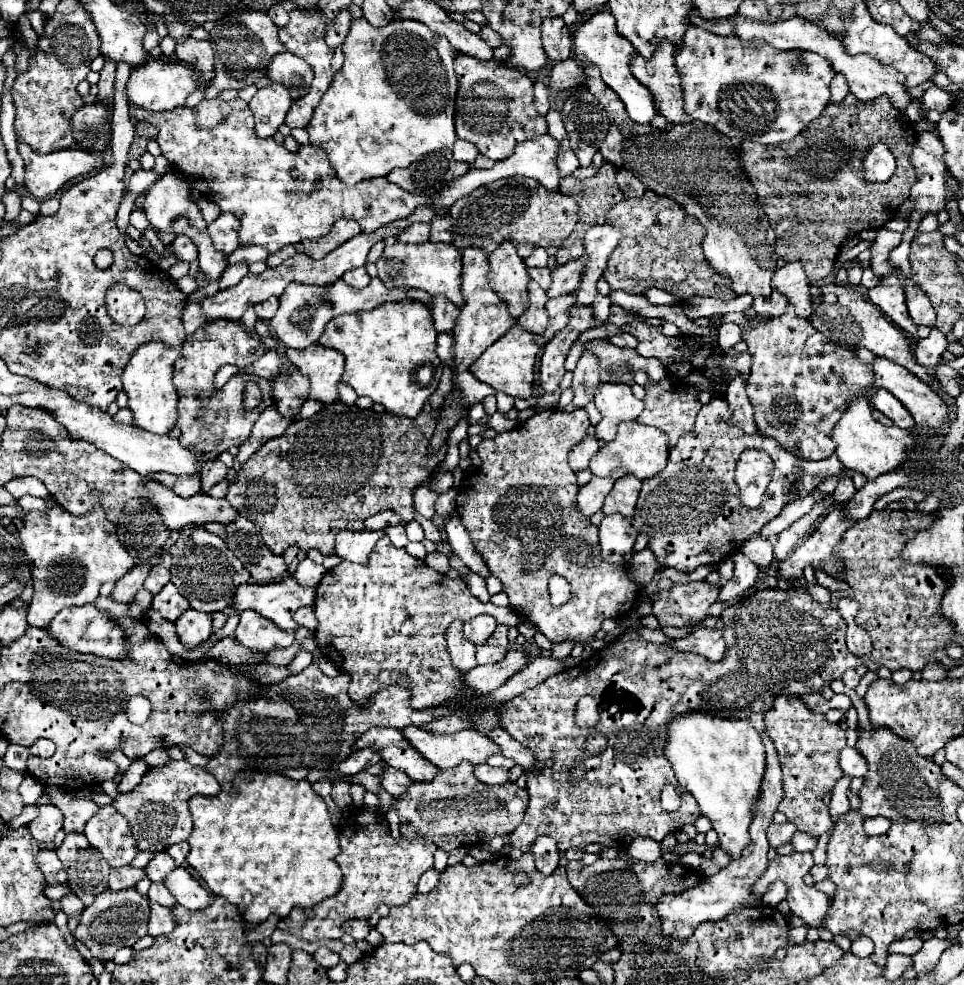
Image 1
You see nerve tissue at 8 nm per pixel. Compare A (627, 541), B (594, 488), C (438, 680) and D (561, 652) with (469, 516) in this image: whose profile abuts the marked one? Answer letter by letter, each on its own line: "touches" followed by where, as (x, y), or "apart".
A: touches (600, 552)
B: touches (578, 505)
C: touches (515, 611)
D: touches (565, 640)

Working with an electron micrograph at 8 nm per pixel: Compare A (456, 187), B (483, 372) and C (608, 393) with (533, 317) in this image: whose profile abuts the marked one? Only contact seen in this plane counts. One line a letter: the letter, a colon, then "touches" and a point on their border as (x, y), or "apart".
A: apart
B: touches (524, 329)
C: apart

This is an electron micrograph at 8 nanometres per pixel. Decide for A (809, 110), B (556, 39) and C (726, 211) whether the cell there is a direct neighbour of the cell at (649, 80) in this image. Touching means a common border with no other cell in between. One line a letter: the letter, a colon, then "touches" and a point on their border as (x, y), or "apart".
A: touches (681, 86)
B: apart
C: touches (681, 123)

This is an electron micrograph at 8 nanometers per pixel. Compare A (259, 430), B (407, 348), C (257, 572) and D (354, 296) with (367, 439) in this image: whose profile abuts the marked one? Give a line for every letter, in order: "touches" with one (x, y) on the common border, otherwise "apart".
A: touches (264, 443)
B: touches (407, 416)
C: touches (260, 535)
D: apart

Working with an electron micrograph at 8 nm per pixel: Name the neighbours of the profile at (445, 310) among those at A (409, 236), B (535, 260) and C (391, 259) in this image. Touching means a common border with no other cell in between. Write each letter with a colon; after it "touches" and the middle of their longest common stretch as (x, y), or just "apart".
A: apart
B: apart
C: touches (448, 299)

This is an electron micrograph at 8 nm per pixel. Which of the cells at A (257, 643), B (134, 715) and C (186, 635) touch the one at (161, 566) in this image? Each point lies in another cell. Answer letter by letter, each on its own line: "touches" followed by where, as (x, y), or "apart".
A: apart
B: apart
C: apart

